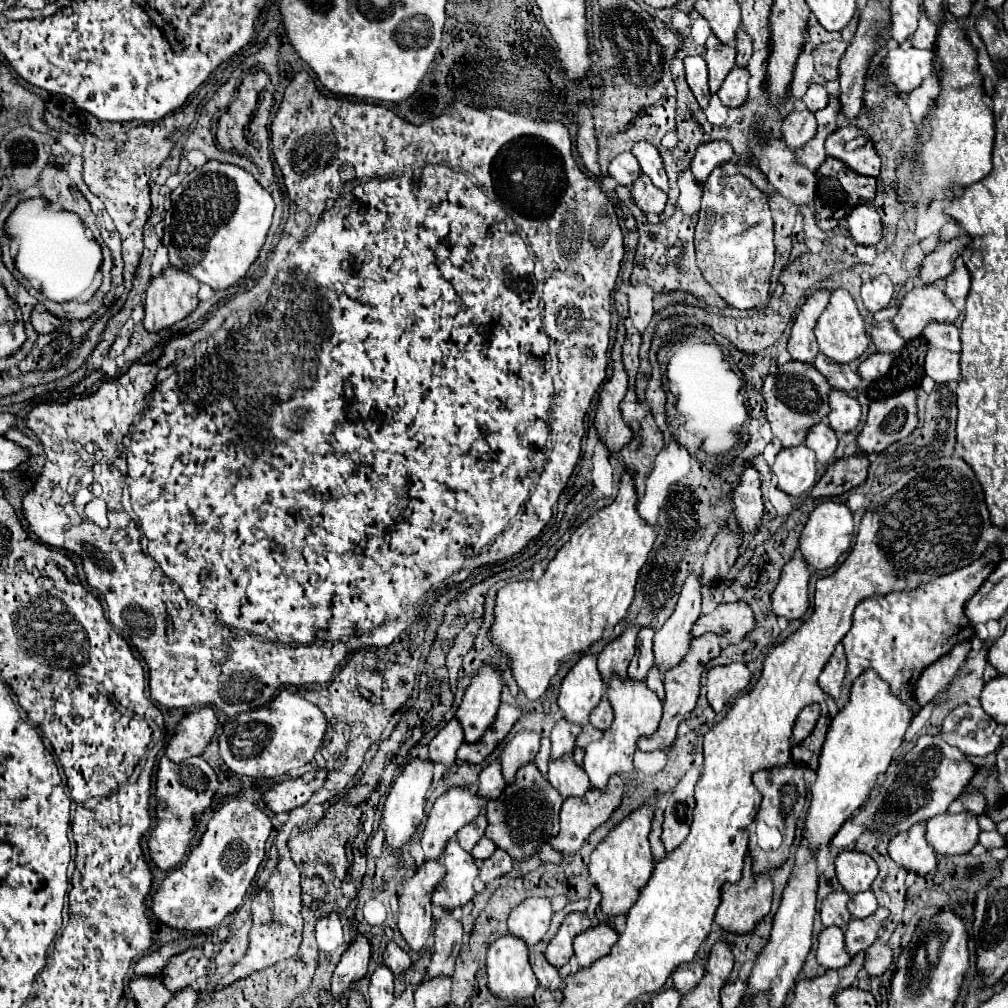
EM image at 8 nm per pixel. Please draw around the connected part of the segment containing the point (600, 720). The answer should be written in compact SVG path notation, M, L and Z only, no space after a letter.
M602 698L600 704L596 706L596 710L590 714L590 724L594 724L600 730L608 730L612 726L614 720L614 710L608 702L608 698Z

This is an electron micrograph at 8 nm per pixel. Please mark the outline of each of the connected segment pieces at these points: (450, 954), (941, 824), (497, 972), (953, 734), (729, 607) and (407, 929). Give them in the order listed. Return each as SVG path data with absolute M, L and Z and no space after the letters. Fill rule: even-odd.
M444 912L444 916L436 922L436 928L434 928L434 954L432 954L432 962L428 966L426 978L452 976L454 960L460 952L462 942L464 942L462 924L454 920L450 912Z
M944 812L926 822L926 840L936 854L960 856L972 850L980 834L976 816L960 812L956 816Z
M502 936L488 948L488 990L502 1000L530 998L538 980L528 962L528 948L520 938Z
M956 706L942 724L942 740L966 756L988 756L1000 744L998 724L978 706Z
M746 602L718 604L710 614L698 618L692 636L702 636L706 632L716 632L730 644L740 644L748 632L756 628L756 618Z
M424 862L422 868L404 880L404 894L400 896L398 930L412 952L422 952L432 930L432 894L444 880L444 866L440 862Z

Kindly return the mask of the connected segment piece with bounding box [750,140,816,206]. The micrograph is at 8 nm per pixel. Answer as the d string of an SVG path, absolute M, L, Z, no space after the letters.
M750 140L750 146L760 160L760 170L776 192L792 200L796 206L814 206L816 176L808 168L796 164L792 150L788 150L784 142L772 140L766 146L758 146L758 142Z

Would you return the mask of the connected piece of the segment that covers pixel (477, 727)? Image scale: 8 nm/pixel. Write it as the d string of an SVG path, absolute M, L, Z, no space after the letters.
M484 666L468 686L462 704L458 706L454 716L464 730L466 744L480 742L484 732L492 728L500 706L500 692L502 692L500 674L494 668Z

